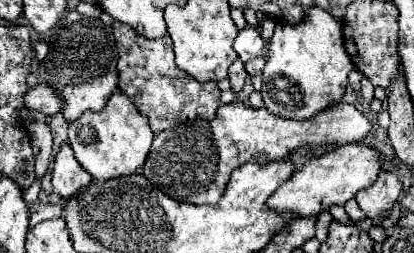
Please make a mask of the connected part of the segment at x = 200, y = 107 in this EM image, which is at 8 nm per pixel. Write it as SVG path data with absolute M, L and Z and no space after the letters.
M119 21L113 23L113 35L119 51L119 63L117 63L119 89L133 99L133 103L141 113L149 117L153 133L175 127L179 123L193 121L197 117L211 119L215 115L217 107L221 105L219 101L221 91L217 83L199 83L191 79L187 73L179 71L179 67L175 67L173 61L169 35L149 41L145 37L139 37L131 27Z

